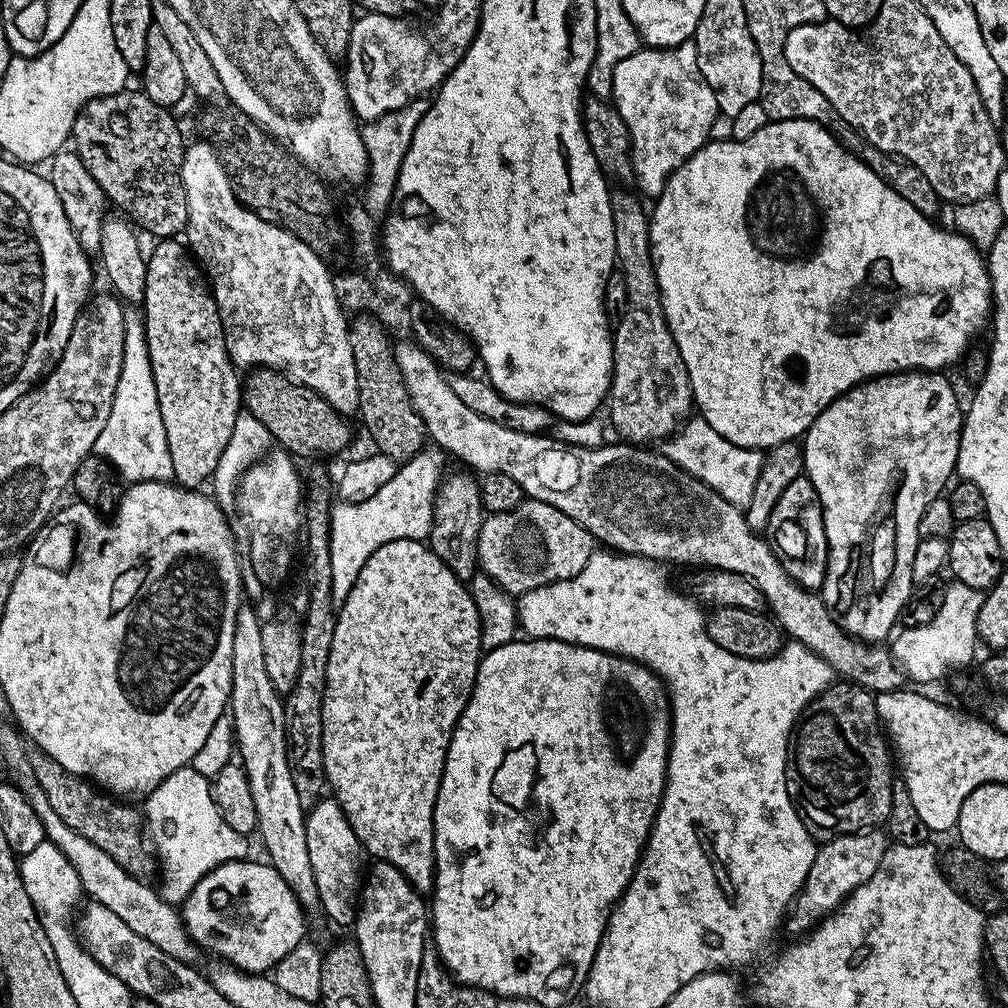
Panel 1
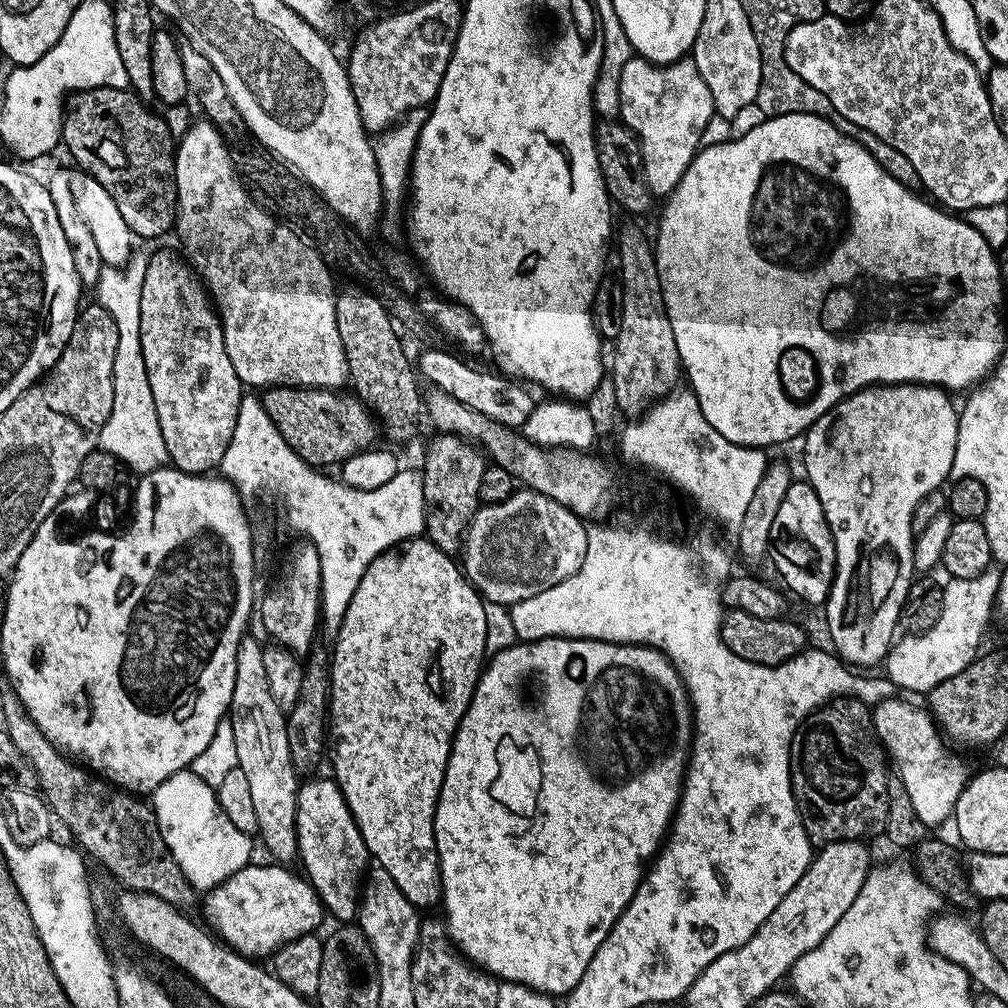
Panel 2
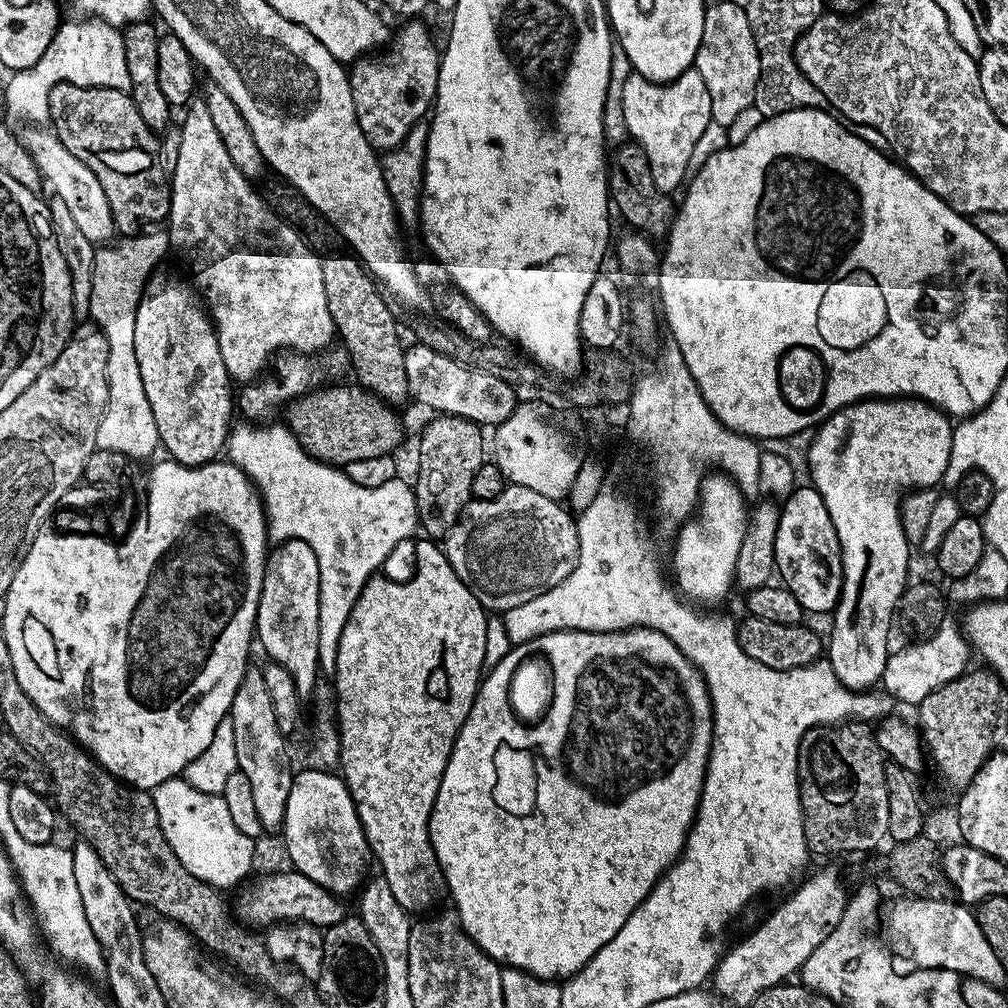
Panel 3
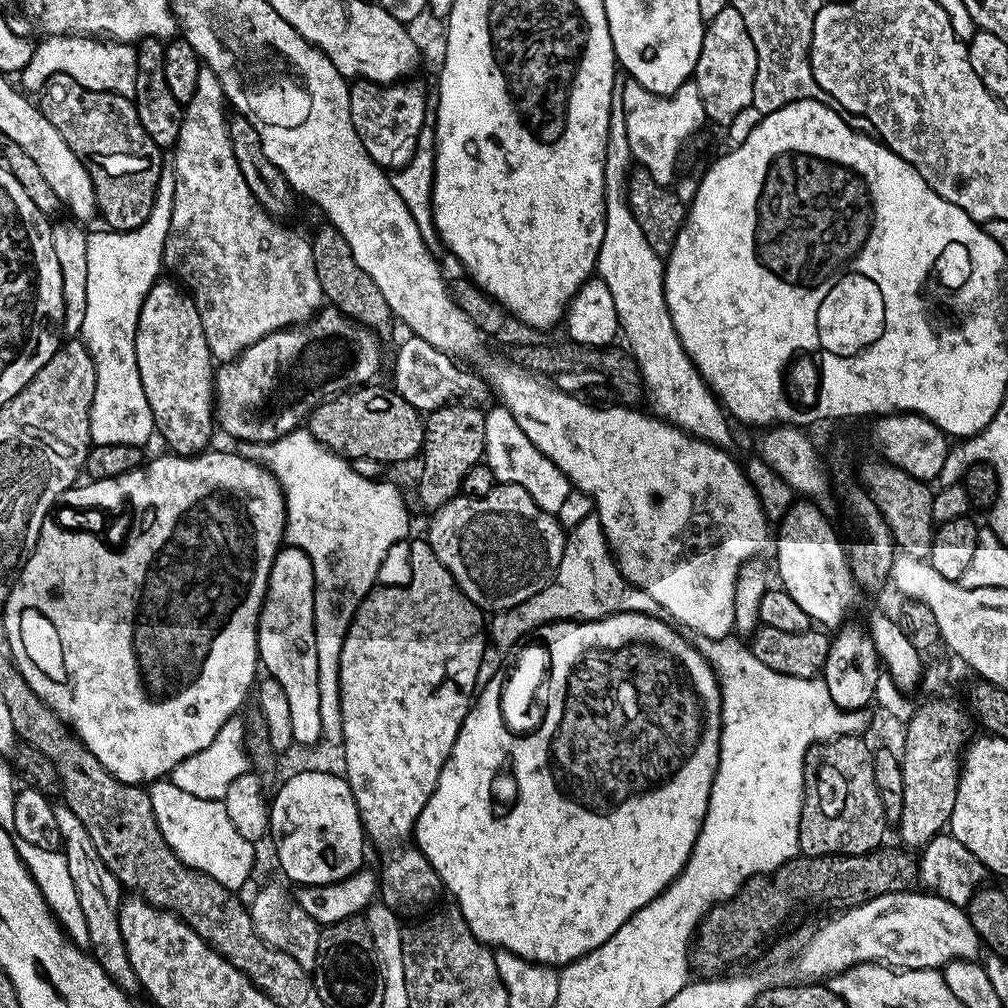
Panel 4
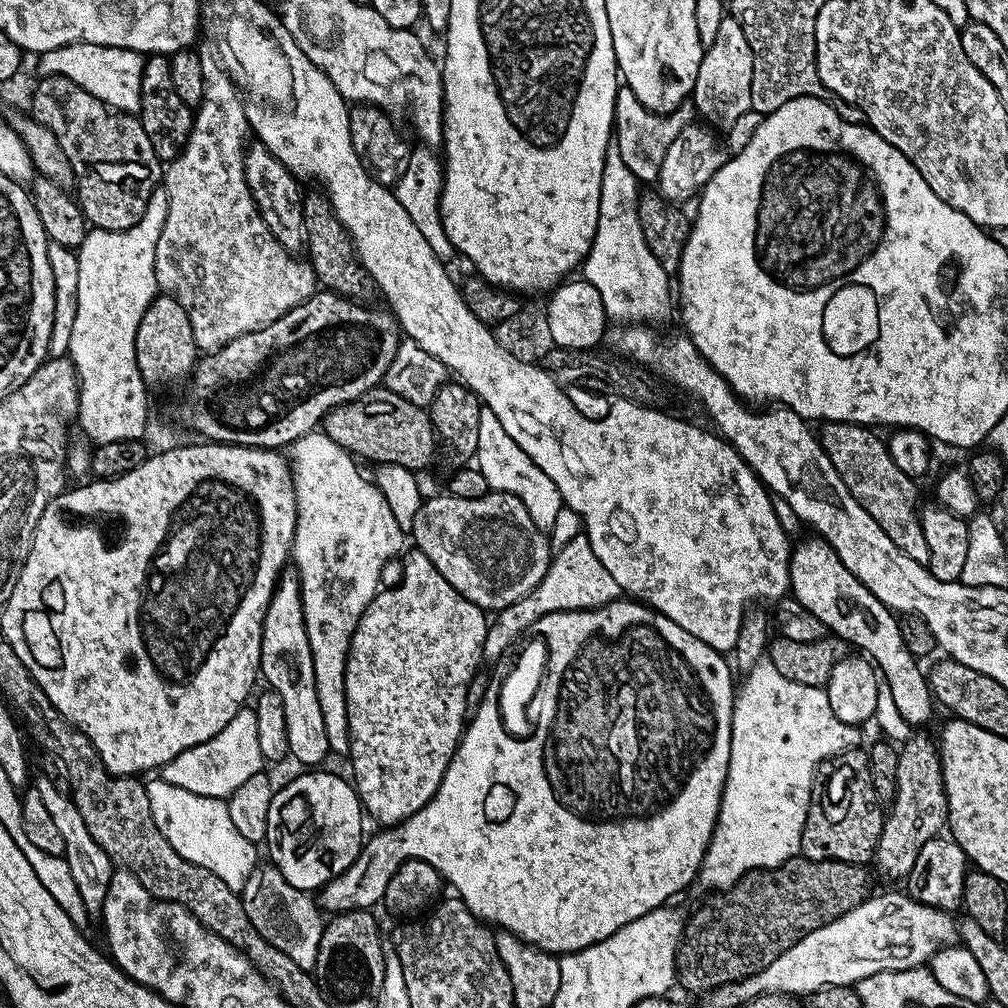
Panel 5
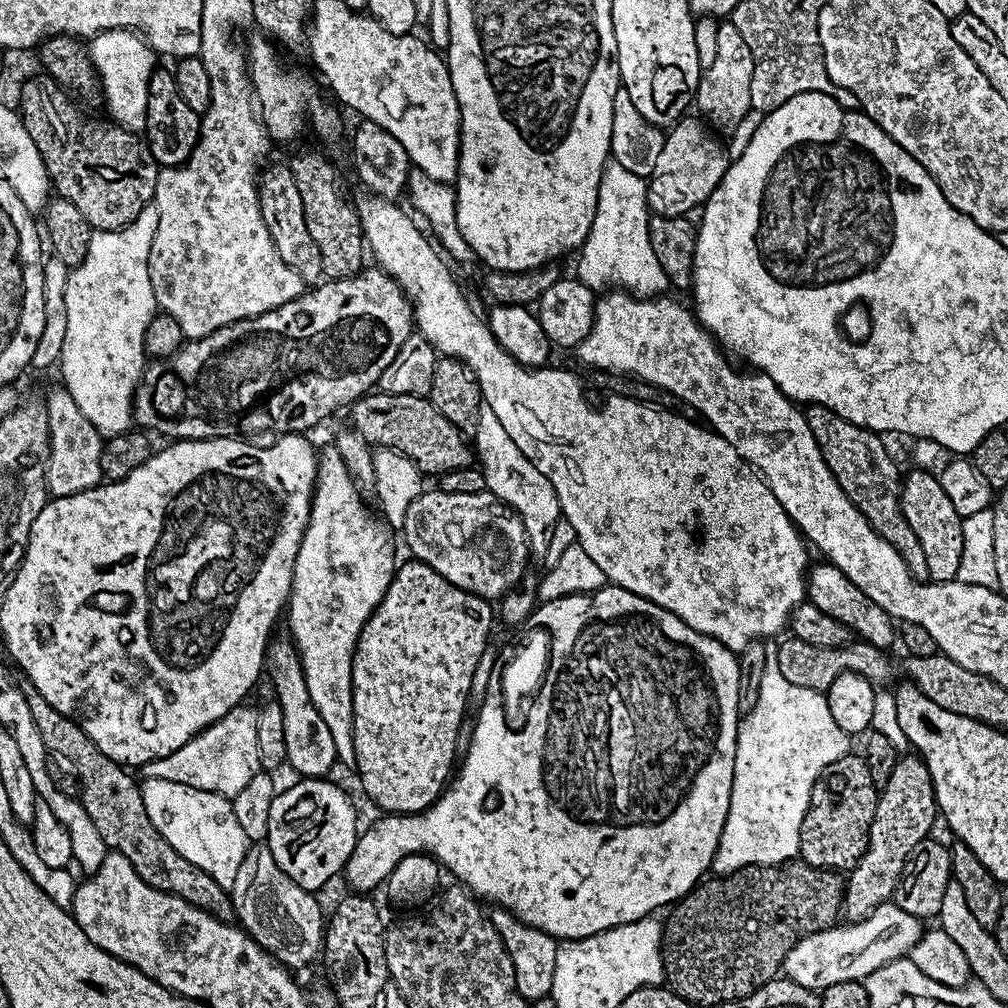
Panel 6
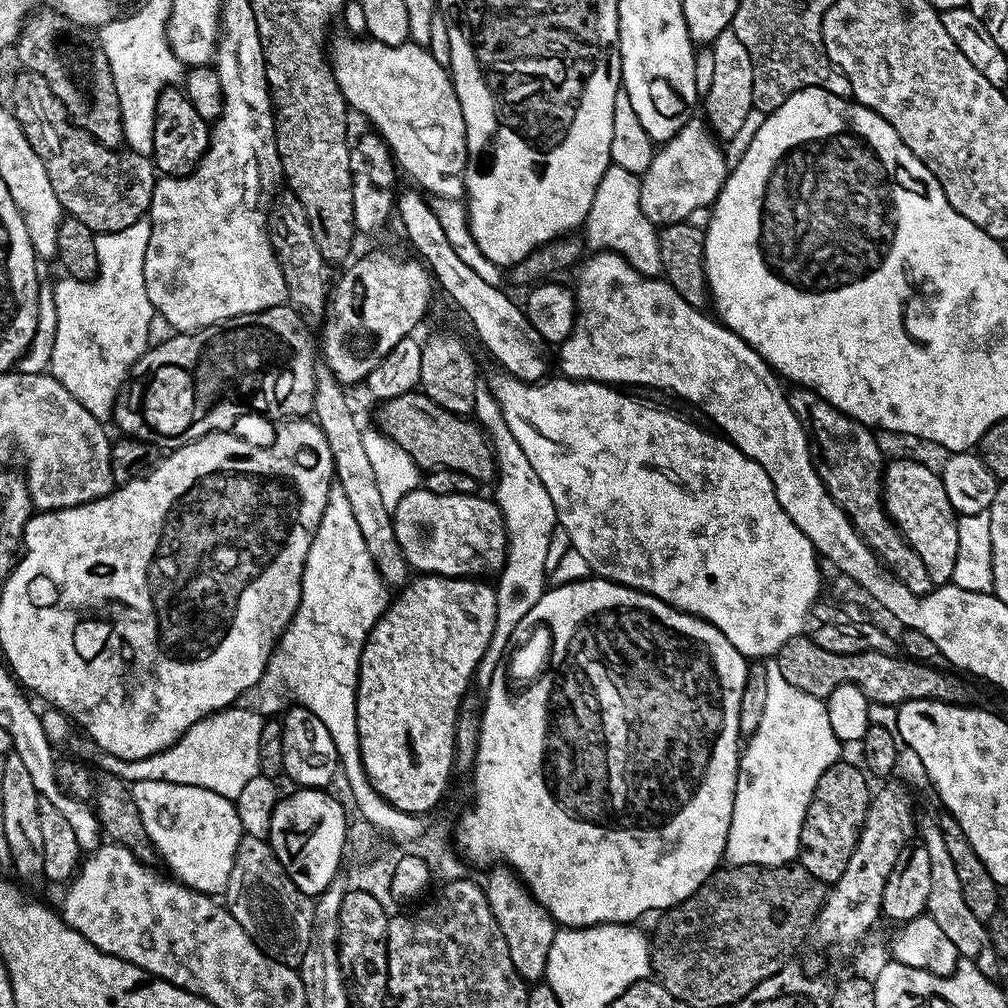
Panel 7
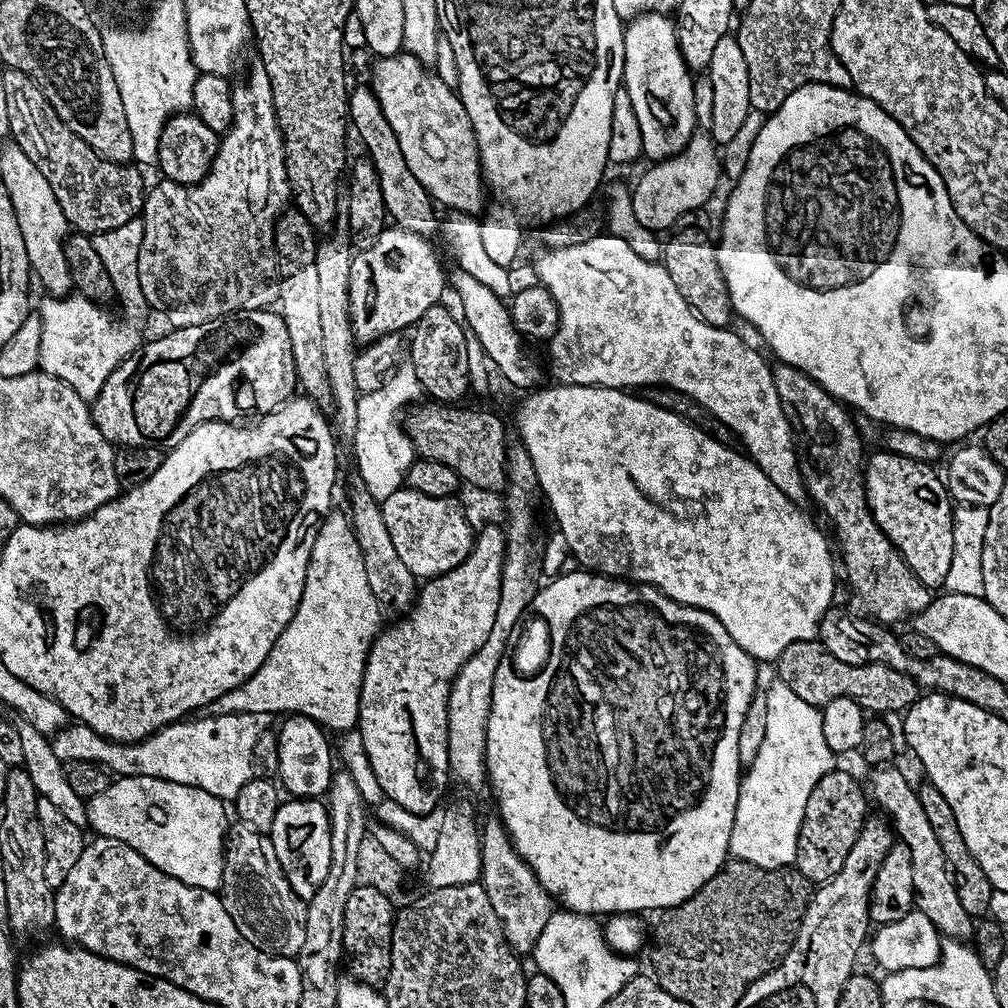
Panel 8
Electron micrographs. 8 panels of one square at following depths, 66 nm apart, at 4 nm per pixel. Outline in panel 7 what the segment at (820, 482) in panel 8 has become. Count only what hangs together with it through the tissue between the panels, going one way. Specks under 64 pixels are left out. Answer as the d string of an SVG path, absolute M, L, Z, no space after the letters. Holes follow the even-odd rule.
M793 387L788 392L788 401L798 422L802 422L810 437L810 444L818 461L816 469L826 490L852 519L860 537L872 547L885 568L893 572L911 592L919 596L931 592L934 585L930 574L926 574L926 566L922 566L922 558L914 554L914 550L884 509L886 459L880 453L880 444L876 441L877 433L867 424L860 424L845 412L840 412L810 388Z

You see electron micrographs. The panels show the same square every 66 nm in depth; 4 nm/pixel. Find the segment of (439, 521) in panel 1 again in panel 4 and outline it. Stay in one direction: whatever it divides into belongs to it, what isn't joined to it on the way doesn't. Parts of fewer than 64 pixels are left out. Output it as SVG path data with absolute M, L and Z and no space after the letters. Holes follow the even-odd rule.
M453 402L427 413L420 464L420 500L428 510L461 495L467 472L484 460L485 413L468 402Z

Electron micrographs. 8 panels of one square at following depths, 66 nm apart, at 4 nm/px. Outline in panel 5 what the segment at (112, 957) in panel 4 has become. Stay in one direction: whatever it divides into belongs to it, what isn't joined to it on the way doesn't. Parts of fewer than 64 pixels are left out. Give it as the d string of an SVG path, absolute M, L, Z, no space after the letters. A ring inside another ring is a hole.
M40 777L36 784L34 782L34 790L40 793L46 810L49 811L49 815L53 815L53 823L56 823L57 829L61 831L64 846L63 857L70 868L85 908L90 914L99 913L104 906L106 891L112 881L114 871L112 860L91 837L90 830L87 830L86 822L83 821L82 814L79 813L78 807L74 806L71 797L65 793L63 795L52 779Z

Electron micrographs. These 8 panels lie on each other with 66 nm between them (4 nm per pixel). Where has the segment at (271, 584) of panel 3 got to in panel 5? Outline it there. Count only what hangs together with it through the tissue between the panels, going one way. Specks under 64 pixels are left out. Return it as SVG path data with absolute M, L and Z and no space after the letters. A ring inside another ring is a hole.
M285 567L276 582L266 606L262 626L259 675L267 687L282 698L286 713L286 738L291 759L304 764L319 765L327 759L330 749L326 738L326 722L322 718L322 702L318 702L318 686L314 678L314 660L310 640L306 638L306 622L302 614L300 576L295 567Z

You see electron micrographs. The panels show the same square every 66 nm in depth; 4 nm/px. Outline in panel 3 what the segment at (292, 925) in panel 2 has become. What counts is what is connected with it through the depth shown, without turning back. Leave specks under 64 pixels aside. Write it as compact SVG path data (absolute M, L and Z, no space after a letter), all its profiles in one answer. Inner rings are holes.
M295 870L276 872L273 876L264 876L253 888L248 888L240 896L234 912L239 923L244 926L264 924L275 926L281 922L303 922L314 924L323 930L332 924L342 922L346 915L345 902L339 895L332 895L328 890L302 873ZM240 915L240 916L239 916Z

